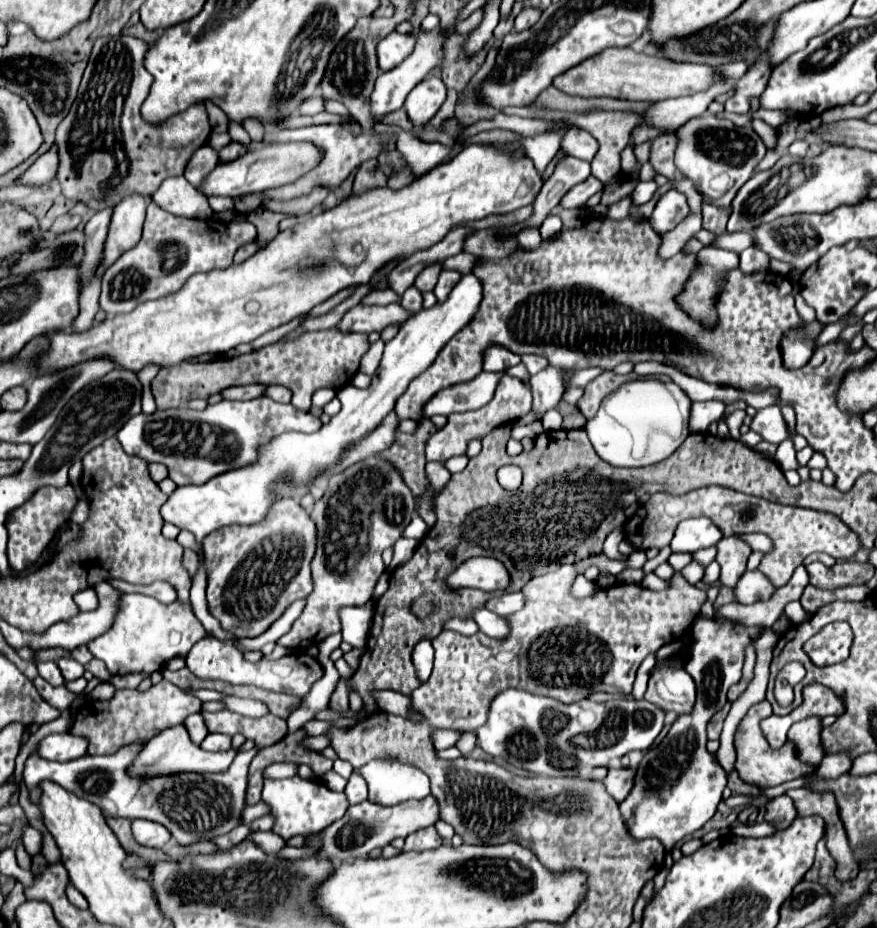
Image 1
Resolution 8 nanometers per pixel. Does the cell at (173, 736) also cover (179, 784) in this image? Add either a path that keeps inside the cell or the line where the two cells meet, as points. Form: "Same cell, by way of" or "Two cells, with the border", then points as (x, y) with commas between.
Two cells, with the border (142, 747), (138, 758), (127, 768), (127, 774), (130, 777), (141, 780), (152, 780), (180, 773), (217, 773), (228, 769), (232, 762)

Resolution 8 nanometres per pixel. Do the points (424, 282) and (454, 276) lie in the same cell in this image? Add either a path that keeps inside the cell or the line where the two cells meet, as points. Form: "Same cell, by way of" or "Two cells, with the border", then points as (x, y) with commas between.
Two cells, with the border (433, 291), (443, 268)

